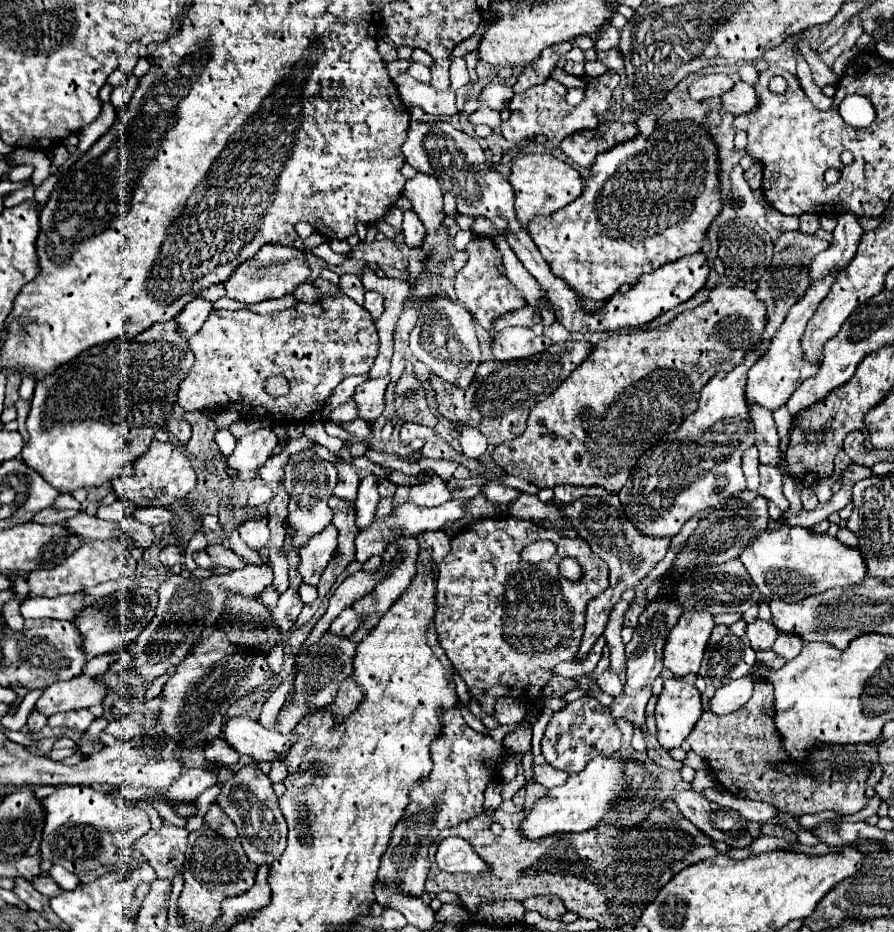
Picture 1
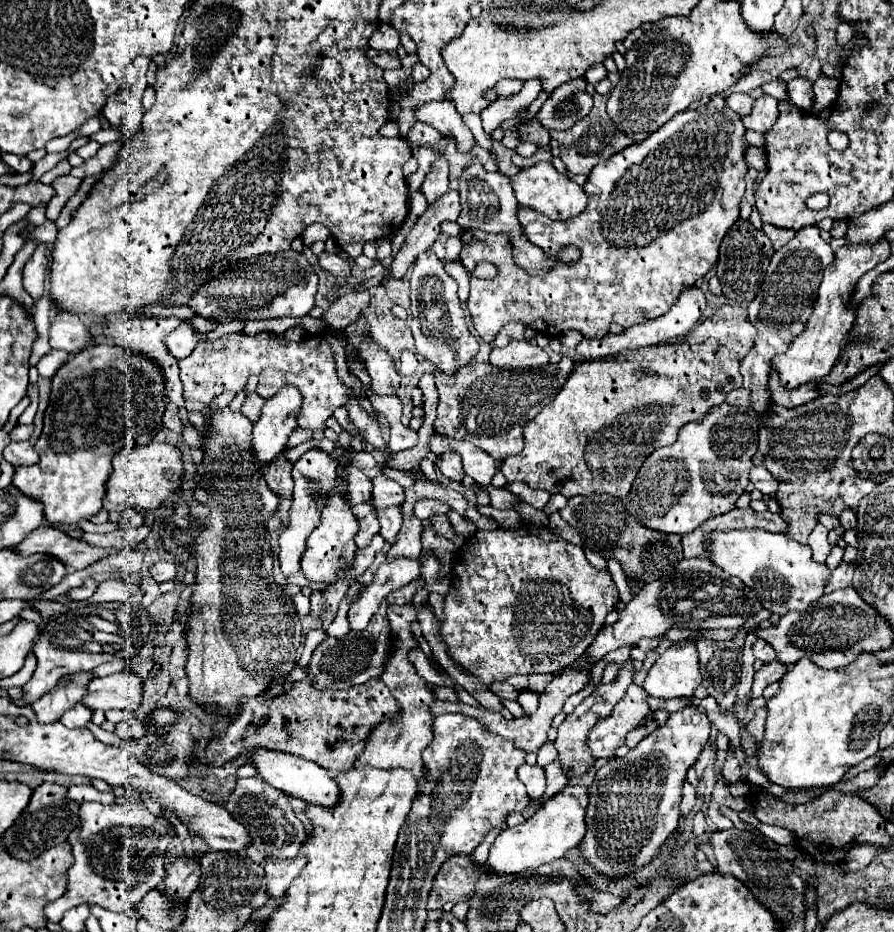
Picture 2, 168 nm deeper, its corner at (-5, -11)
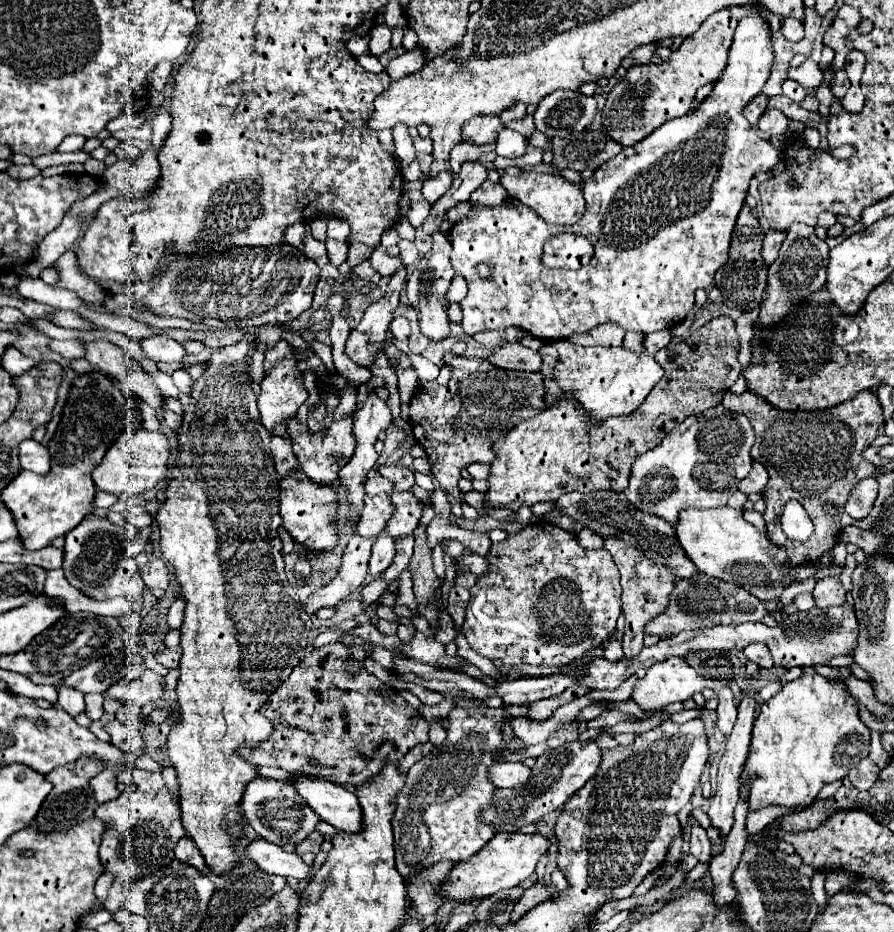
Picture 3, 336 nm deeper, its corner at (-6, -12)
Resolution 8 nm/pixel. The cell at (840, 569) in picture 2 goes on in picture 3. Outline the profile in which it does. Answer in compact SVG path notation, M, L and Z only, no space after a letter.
M824 578L816 584L814 588L814 598L816 598L816 606L826 610L830 606L840 606L846 602L846 590L840 582L840 578Z

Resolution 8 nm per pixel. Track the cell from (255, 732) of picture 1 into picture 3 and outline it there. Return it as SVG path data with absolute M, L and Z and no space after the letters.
M308 776L294 780L294 786L324 822L350 834L362 830L362 808L352 790L322 778L310 780Z

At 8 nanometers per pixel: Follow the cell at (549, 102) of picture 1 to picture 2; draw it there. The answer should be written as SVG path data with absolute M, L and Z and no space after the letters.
M531 117L527 123L523 123L519 129L517 129L521 141L531 141L539 147L545 147L549 145L551 141L551 135L549 135L549 129L541 127L541 123L537 123L537 117Z

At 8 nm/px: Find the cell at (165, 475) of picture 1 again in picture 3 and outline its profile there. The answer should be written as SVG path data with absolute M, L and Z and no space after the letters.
M138 430L130 436L124 434L106 450L104 460L92 472L92 480L96 488L110 492L114 496L142 494L144 490L154 488L160 480L166 478L168 456L170 456L170 446L168 446L168 438L162 432Z

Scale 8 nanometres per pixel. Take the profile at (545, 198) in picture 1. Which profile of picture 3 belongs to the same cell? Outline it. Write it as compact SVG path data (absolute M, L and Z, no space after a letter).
M526 170L520 176L504 174L500 178L500 184L506 188L508 196L518 198L522 204L526 204L532 210L536 210L538 216L544 218L548 224L558 224L558 226L576 224L584 216L584 196L582 196L582 188L578 184L574 184L574 182L568 182L562 176Z

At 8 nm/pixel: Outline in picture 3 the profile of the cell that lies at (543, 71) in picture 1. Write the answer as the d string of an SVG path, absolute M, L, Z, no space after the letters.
M474 116L462 126L462 142L472 142L476 146L490 144L500 132L504 124L498 116Z

